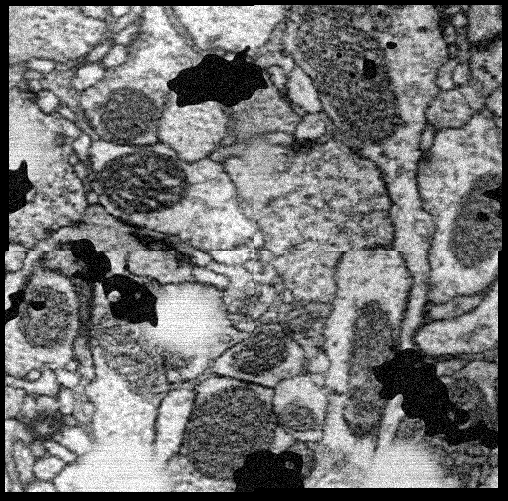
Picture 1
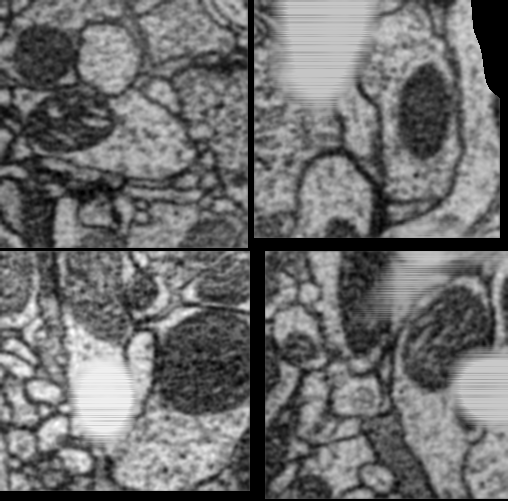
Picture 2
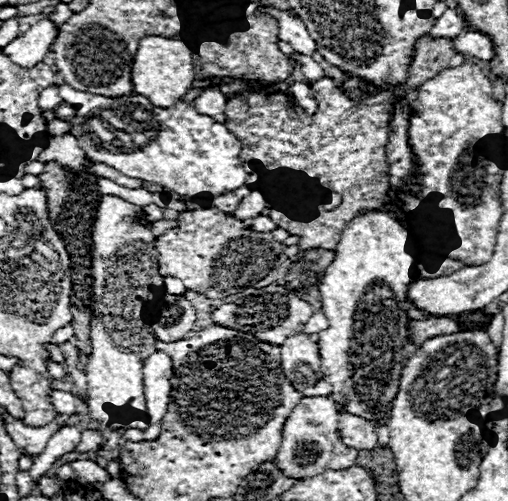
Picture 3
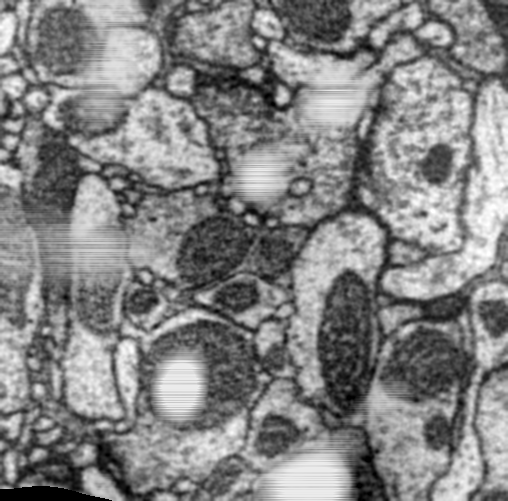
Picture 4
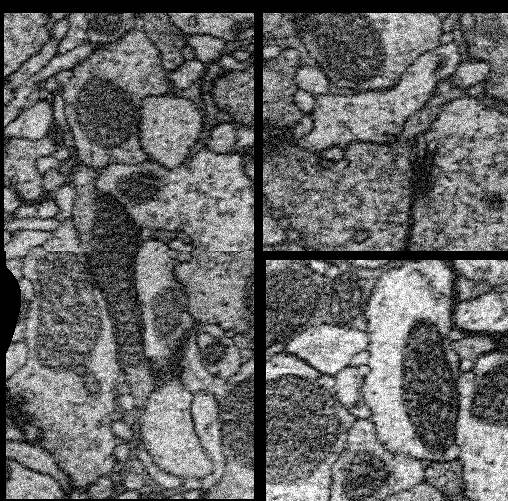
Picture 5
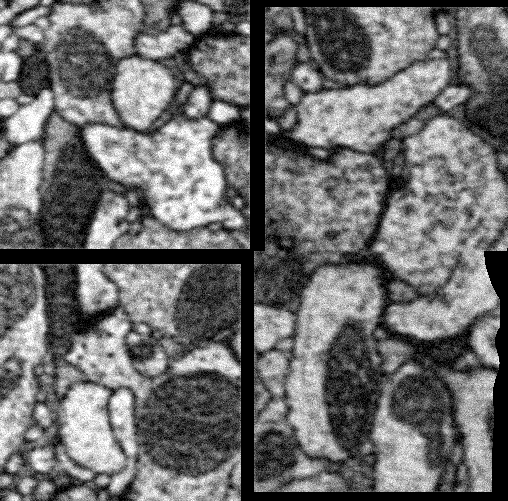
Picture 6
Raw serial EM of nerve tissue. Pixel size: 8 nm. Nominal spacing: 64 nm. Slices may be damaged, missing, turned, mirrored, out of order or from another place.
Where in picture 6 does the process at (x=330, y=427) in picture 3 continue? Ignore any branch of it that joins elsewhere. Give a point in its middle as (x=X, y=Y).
(x=270, y=457)

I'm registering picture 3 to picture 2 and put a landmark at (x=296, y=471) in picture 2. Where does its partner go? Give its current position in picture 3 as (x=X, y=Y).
(x=286, y=499)

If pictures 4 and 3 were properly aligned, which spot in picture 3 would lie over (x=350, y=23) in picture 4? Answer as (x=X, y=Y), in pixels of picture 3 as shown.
(x=381, y=38)

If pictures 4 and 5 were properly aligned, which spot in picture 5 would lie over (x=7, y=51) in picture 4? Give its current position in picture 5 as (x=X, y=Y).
(x=48, y=133)

